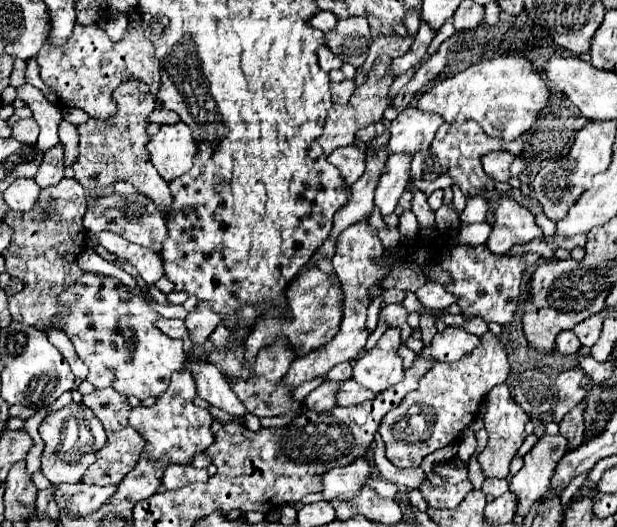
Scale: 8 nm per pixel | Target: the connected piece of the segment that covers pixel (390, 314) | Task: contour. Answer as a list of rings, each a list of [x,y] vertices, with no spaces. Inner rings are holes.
[[[392,303],[392,305],[386,305],[380,309],[380,323],[386,323],[388,327],[398,327],[402,331],[402,341],[406,341],[412,333],[410,325],[406,323],[406,315],[408,311],[404,309],[402,303]]]

